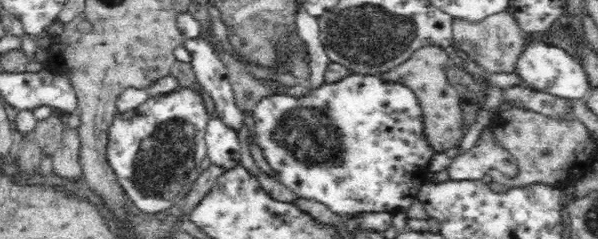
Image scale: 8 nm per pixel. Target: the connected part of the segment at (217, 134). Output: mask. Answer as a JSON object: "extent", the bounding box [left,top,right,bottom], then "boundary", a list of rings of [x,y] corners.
{"extent":[205,117,240,170],"boundary":[[[211,117],[205,134],[207,157],[211,162],[216,161],[227,170],[240,162],[240,143],[236,132],[236,129],[228,126],[220,117]]]}

